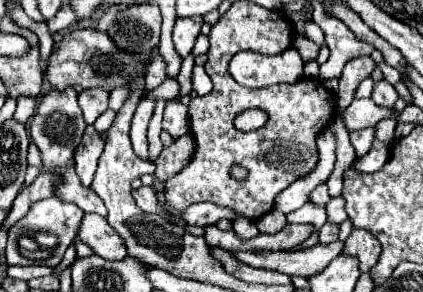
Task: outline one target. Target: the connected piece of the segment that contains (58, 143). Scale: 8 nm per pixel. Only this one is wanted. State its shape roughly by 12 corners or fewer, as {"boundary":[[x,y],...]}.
{"boundary":[[74,87],[48,91],[30,123],[54,197],[108,212],[74,171],[86,123]]}

